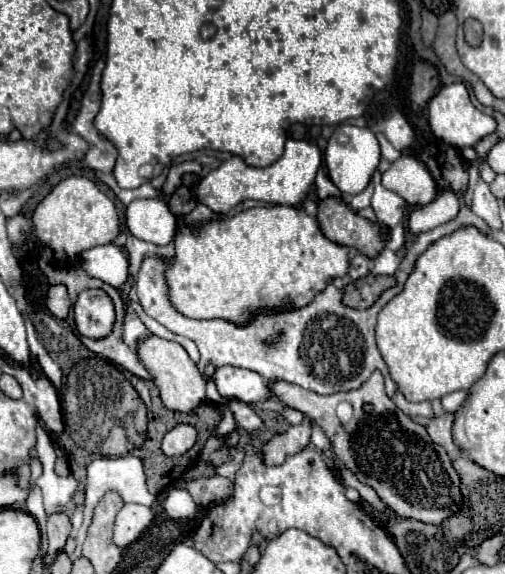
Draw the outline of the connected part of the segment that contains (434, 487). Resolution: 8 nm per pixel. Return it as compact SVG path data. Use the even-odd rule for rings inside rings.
M375 372L361 388L319 396L285 380L273 380L271 394L287 408L299 410L317 424L333 444L337 458L363 482L375 488L377 496L401 518L441 526L451 514L461 510L461 478L453 468L447 450L435 444L427 430L403 414L385 394L383 378ZM371 402L375 410L365 414L361 406Z

